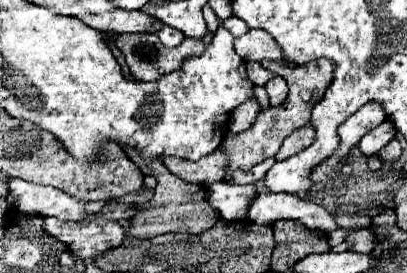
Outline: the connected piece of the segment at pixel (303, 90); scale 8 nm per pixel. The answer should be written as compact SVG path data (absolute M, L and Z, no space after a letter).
M315 59L315 61L311 61L311 63L293 65L293 67L289 67L285 60L263 61L261 65L263 65L265 69L269 69L269 71L273 71L273 73L277 73L278 76L283 77L283 79L287 81L287 85L289 85L289 97L287 97L287 101L285 101L281 107L269 107L265 113L259 113L257 121L255 121L247 131L237 133L237 135L233 135L233 133L227 133L227 135L225 135L225 139L223 139L223 143L221 143L221 149L229 155L229 169L227 169L227 175L225 175L223 181L227 181L227 177L229 177L235 169L251 169L251 167L255 167L257 163L265 161L267 157L275 157L277 151L279 151L279 147L283 145L283 139L285 139L287 135L291 135L291 131L297 131L299 127L303 127L303 125L311 119L311 107L313 107L315 103L319 103L319 99L323 99L327 87L331 85L333 69L335 69L335 63L331 63L331 59Z

